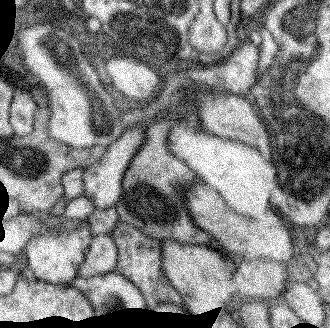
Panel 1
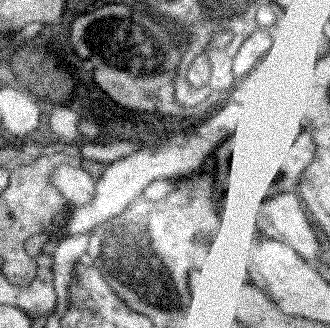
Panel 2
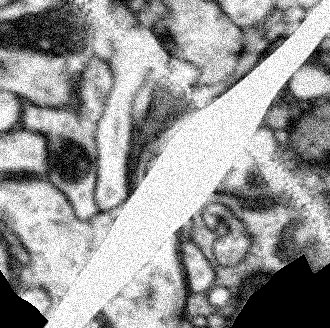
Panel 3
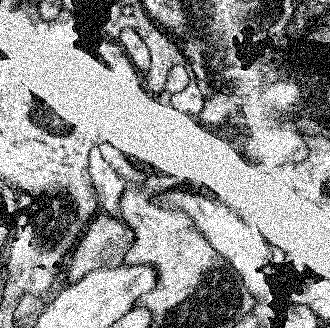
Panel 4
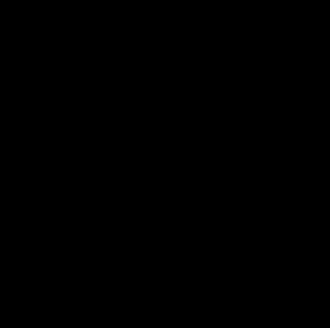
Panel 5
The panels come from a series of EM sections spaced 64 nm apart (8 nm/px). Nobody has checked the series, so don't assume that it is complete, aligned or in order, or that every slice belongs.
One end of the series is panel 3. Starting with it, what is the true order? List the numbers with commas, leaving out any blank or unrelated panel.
3, 2, 4, 1

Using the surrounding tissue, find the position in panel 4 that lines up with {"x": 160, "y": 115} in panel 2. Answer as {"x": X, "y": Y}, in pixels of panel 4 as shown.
{"x": 209, "y": 122}

